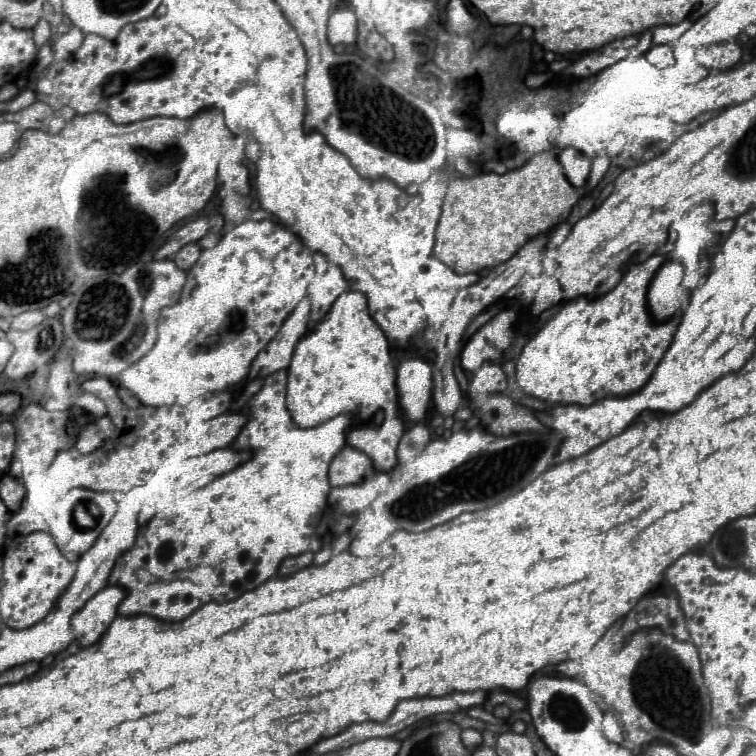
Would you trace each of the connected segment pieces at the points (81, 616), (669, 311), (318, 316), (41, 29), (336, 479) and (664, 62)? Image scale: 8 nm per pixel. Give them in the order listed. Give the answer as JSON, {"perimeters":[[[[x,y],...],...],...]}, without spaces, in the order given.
{"perimeters":[[[[104,587],[80,611],[72,615],[72,631],[80,647],[96,643],[118,615],[118,603],[124,599],[122,587]]],[[[668,259],[652,277],[648,287],[648,309],[654,321],[670,321],[680,309],[680,283],[684,277],[684,265]]],[[[330,265],[328,271],[322,277],[316,277],[310,283],[310,321],[308,321],[308,333],[310,329],[314,329],[314,325],[318,321],[322,321],[322,317],[326,317],[326,313],[330,311],[330,305],[348,289],[348,283],[340,271],[338,265]]],[[[40,23],[40,25],[36,25],[34,29],[32,29],[32,33],[34,33],[34,41],[36,41],[36,45],[38,47],[42,47],[44,43],[48,43],[48,39],[50,39],[50,27],[46,25],[46,23]]],[[[344,447],[330,463],[328,479],[332,487],[344,487],[354,485],[364,479],[368,479],[374,473],[370,459],[352,447]]],[[[654,45],[646,51],[646,61],[650,61],[658,69],[666,69],[676,63],[674,59],[674,49],[672,45]]]]}

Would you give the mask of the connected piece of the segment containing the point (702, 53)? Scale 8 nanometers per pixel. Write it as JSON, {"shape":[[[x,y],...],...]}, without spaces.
{"shape":[[[734,41],[702,47],[698,51],[698,61],[712,71],[726,71],[734,67],[740,61],[740,57],[742,57],[742,49]]]}

